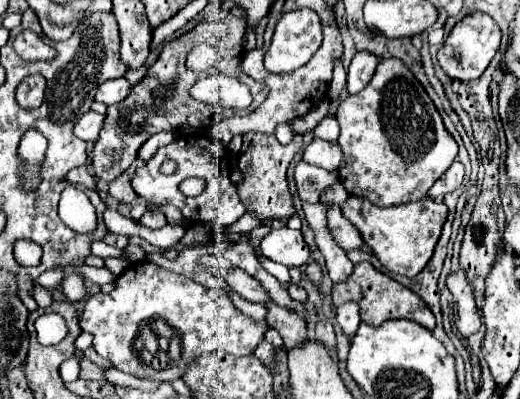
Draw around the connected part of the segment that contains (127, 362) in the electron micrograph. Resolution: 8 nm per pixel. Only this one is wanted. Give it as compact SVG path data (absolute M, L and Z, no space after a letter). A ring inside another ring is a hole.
M150 261L132 263L118 279L116 287L110 293L96 293L88 297L82 317L80 329L88 331L94 336L93 347L96 353L120 371L140 377L140 379L154 379L154 381L174 381L184 375L188 365L204 353L224 351L228 355L244 357L252 355L258 343L264 339L264 331L268 329L266 321L254 321L242 315L228 295L222 289L208 289L194 279L184 275L166 271Z

